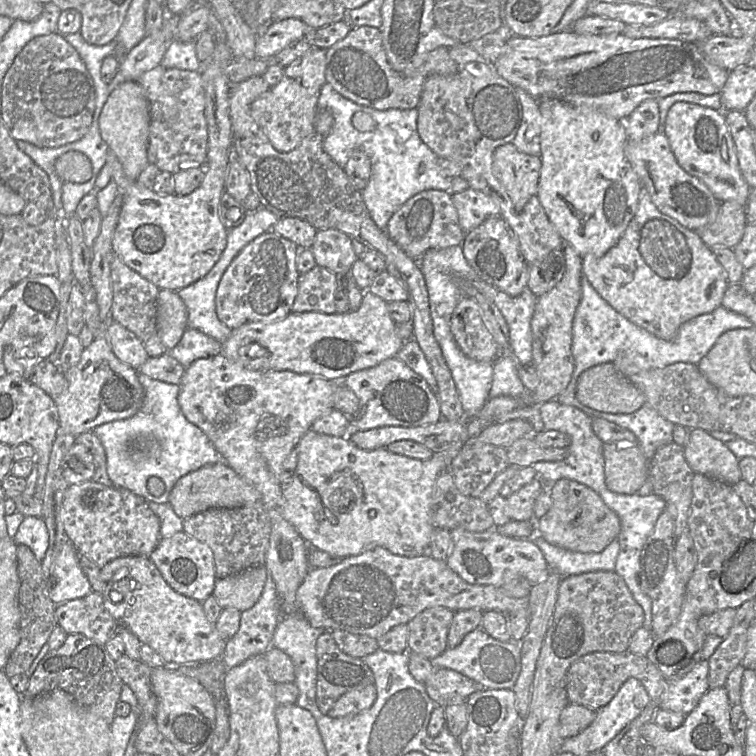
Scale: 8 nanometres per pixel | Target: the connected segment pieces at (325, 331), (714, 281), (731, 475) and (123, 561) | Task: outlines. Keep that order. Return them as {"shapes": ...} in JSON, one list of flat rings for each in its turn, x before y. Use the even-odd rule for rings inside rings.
{"shapes":[[[369,290,363,292,360,307,344,314,324,314,319,312,290,313,274,323,249,322,231,330,226,341,221,343,221,354,229,361,246,369,259,372,291,371,297,374,312,374,331,382,340,382,347,375,376,366,383,360,396,357,405,341,395,330,395,322,389,315,387,303]],[[643,186,639,191,637,210,618,242,601,257,582,256,582,275,618,313,657,338,667,341,676,337,685,322,720,307,729,286,727,274,711,248,696,232,661,213]],[[692,429,684,453,695,473,723,481,730,485,741,479,739,459,727,445,702,429]],[[124,556,116,558,101,568,100,577,103,582,101,594,104,606,118,626,131,631,142,644,149,645,161,656,167,664,166,666,180,666,222,658,227,641,219,635,215,624,206,618,202,603,173,590,149,557],[112,590,121,592,123,600,114,602,110,596]]]}

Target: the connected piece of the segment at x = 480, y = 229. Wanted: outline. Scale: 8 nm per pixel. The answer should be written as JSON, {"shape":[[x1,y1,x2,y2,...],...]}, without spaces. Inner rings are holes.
{"shape":[[501,216,487,218,478,227,466,233,461,246,469,265,488,284,512,297,518,296,526,288,529,264,522,256,515,236]]}

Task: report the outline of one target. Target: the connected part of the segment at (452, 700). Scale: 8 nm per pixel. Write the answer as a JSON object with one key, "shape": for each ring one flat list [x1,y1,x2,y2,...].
{"shape":[[435,668,424,684,431,699,443,708,461,704,475,692,484,690,473,679,447,668]]}

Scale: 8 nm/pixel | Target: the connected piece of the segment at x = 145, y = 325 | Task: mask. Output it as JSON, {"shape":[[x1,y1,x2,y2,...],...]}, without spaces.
{"shape":[[112,251,110,266,112,287,111,321,121,324,134,333,142,342,149,357,163,355,168,350,163,345,157,331,156,314,159,288,126,265,114,251]]}

